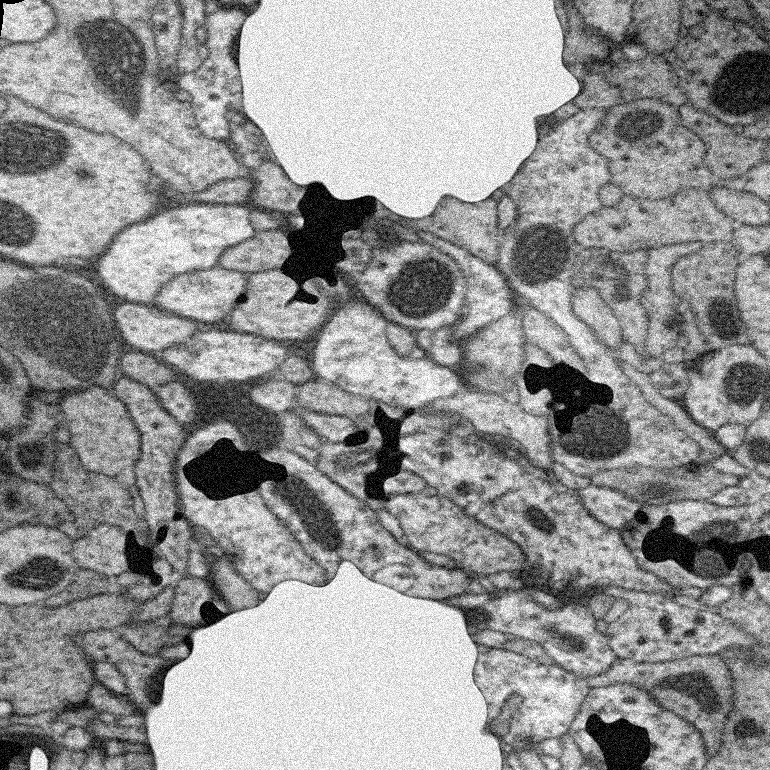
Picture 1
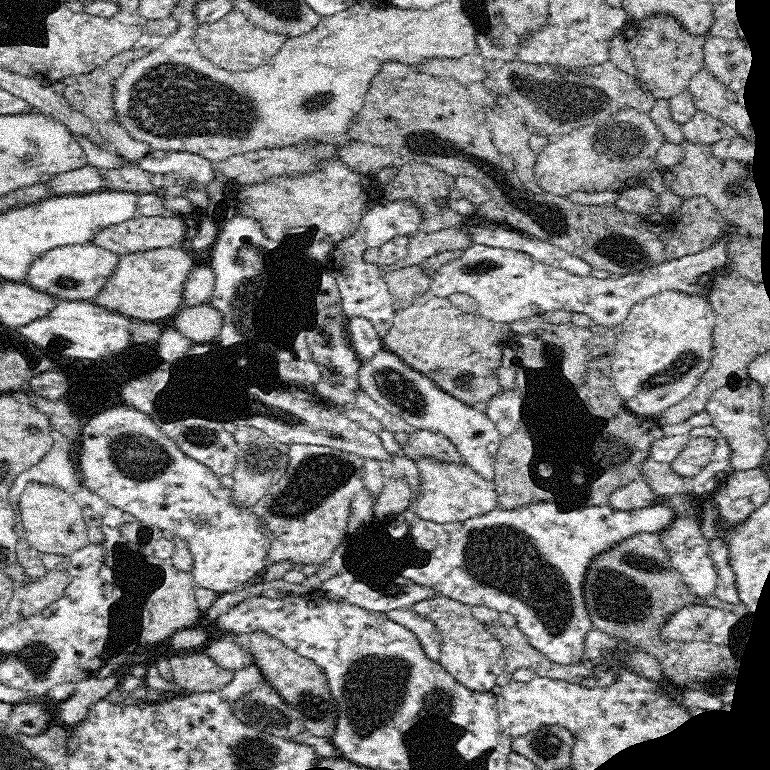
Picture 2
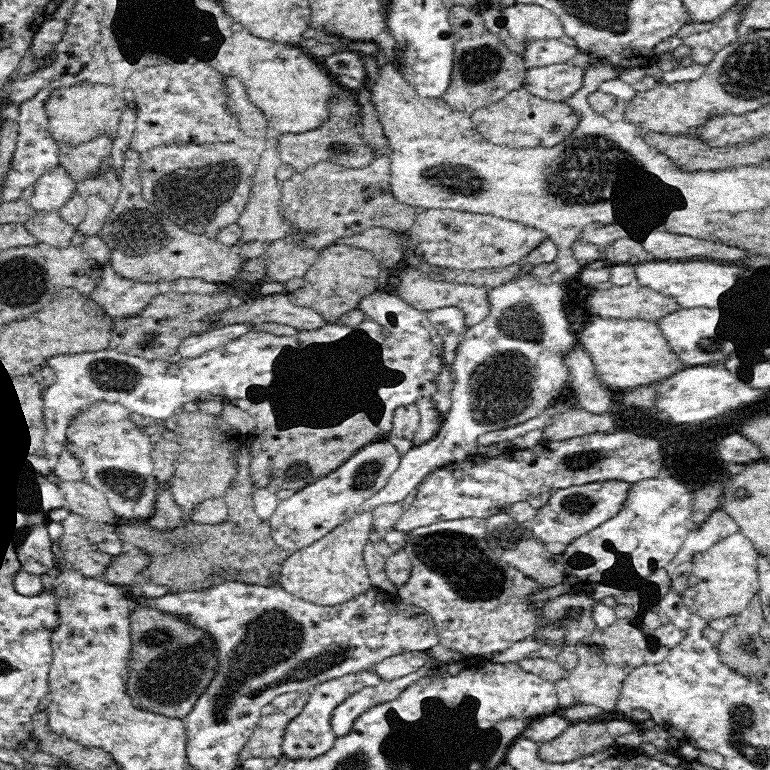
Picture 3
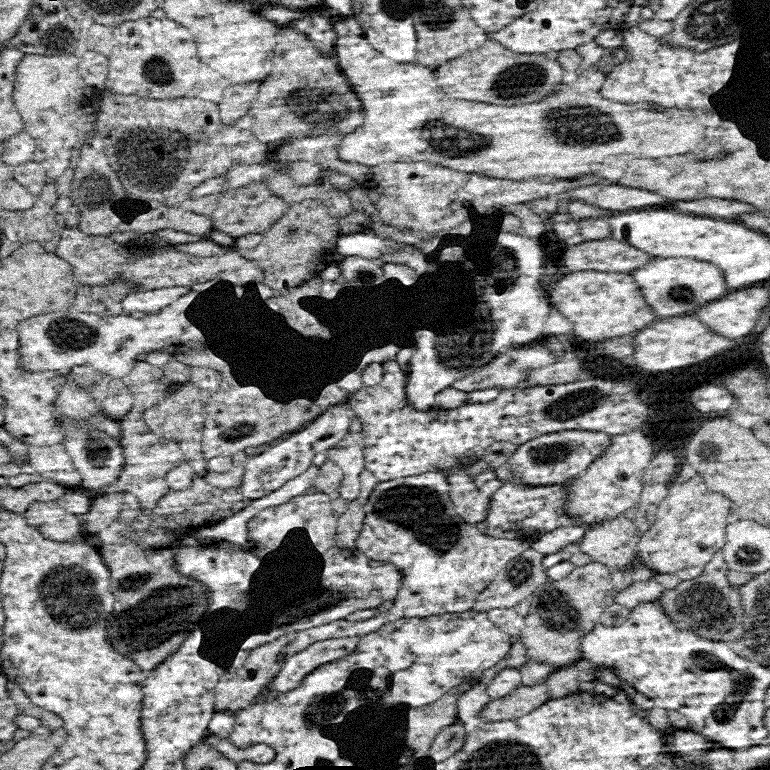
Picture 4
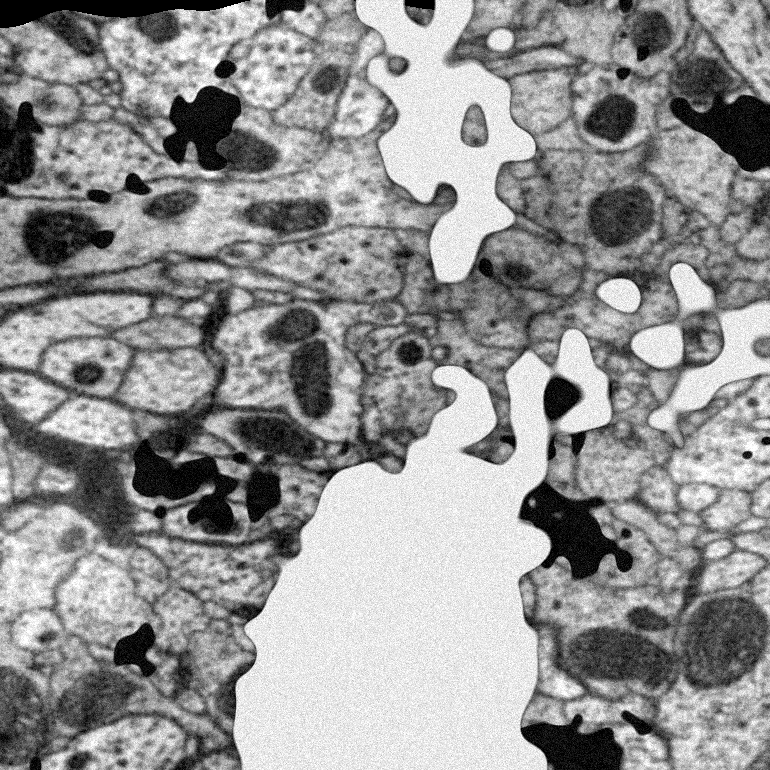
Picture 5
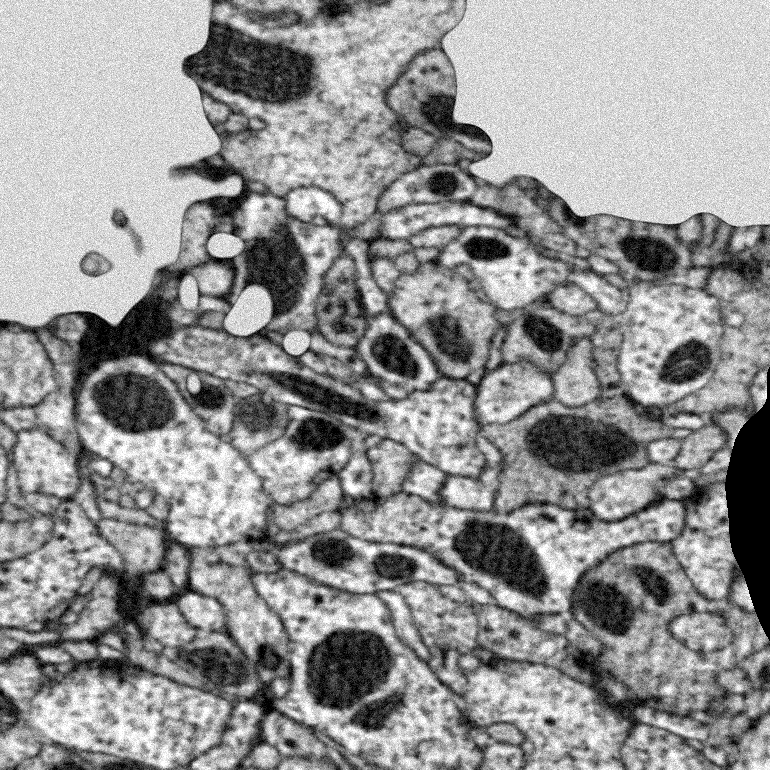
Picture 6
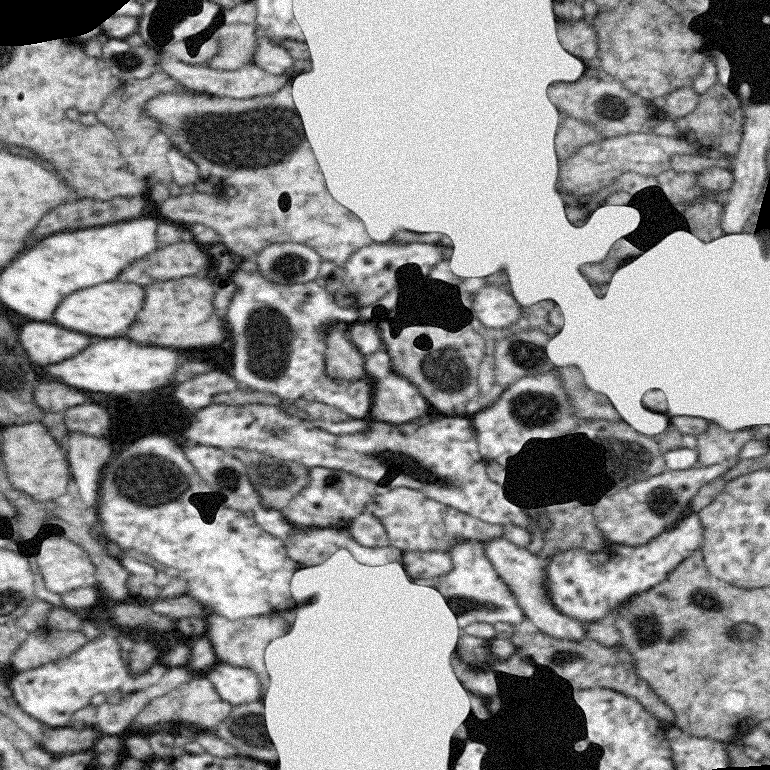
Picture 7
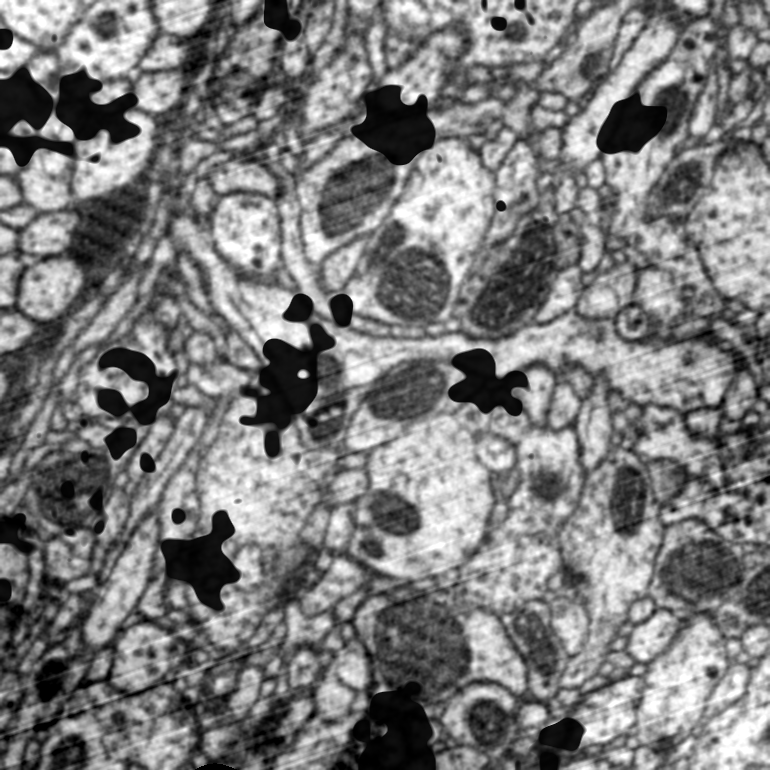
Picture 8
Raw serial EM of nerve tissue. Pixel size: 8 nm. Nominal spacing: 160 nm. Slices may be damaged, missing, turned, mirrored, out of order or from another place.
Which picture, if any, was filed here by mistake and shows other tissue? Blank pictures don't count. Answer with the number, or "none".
8

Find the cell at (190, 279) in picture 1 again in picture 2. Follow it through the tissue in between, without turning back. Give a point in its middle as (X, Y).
(75, 272)

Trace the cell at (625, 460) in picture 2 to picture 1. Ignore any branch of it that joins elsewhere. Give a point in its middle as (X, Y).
(657, 486)

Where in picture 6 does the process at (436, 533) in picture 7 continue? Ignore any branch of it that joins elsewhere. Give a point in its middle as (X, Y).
(390, 460)

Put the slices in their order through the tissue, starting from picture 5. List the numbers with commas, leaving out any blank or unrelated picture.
5, 4, 3, 2, 6, 7, 1

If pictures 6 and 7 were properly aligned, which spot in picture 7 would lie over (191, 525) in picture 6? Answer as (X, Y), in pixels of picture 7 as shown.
(216, 601)

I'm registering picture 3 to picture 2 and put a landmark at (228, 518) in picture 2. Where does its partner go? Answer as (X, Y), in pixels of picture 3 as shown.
(542, 589)

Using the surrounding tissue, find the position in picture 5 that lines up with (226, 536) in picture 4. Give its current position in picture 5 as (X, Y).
(571, 587)

